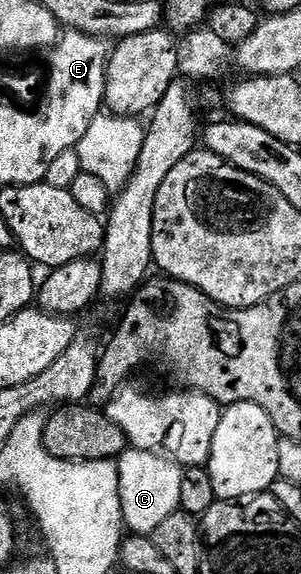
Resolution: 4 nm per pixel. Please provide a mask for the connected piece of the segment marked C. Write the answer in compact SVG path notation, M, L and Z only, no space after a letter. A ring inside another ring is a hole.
M128 448L118 458L118 484L125 527L133 535L151 536L154 528L158 528L166 516L180 509L183 479L184 470L179 462L173 462L160 452Z

